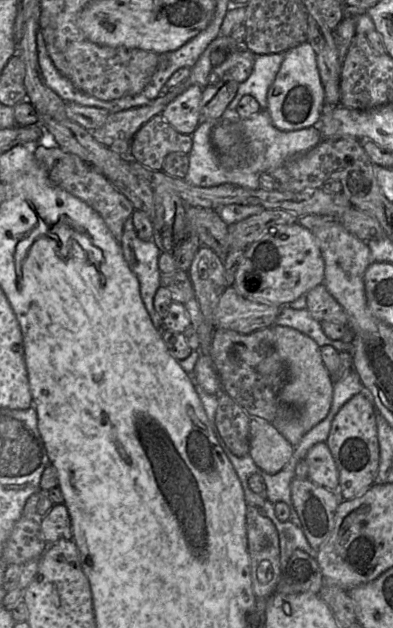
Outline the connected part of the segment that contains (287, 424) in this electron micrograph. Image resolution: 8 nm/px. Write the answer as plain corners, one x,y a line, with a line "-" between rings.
273,325
270,328
274,332
275,351
258,365
257,371
264,377
281,380
286,368
287,378
280,389
279,397
283,403
298,408
300,416
291,421
276,420
272,424
295,446
309,430
327,416
332,402
333,383
322,362
320,347
313,339
291,327

